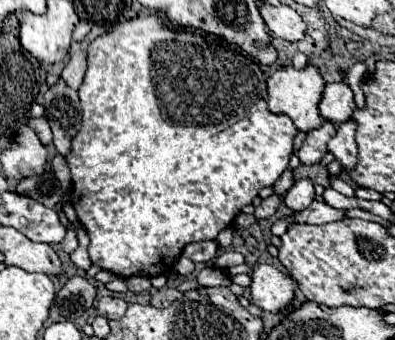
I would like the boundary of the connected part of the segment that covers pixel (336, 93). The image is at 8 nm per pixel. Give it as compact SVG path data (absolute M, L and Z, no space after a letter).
M344 81L326 85L322 99L318 103L318 109L322 119L330 123L344 123L344 119L350 119L356 109L352 89Z

